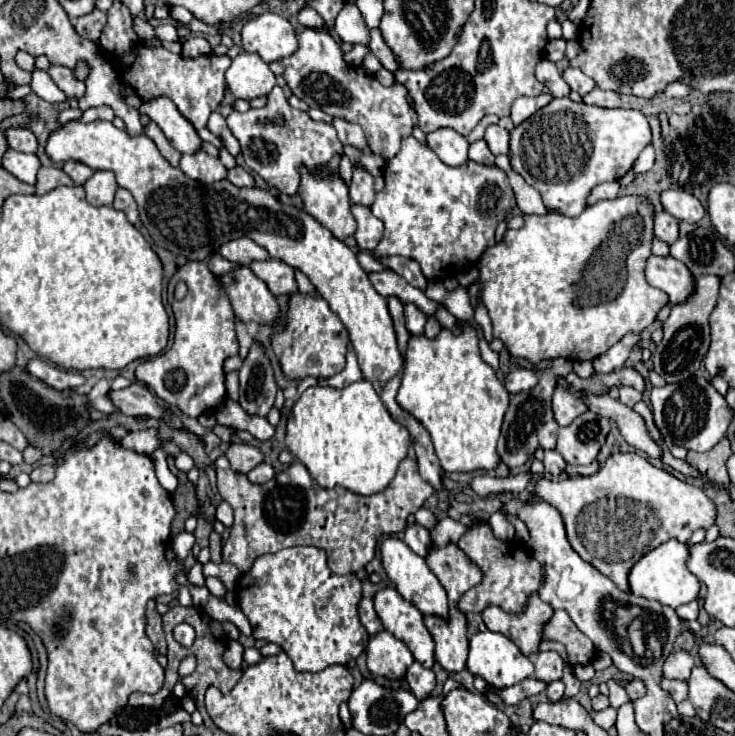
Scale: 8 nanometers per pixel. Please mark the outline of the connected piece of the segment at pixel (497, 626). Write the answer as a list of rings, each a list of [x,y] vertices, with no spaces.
[[[537,593],[533,595],[533,603],[529,603],[523,613],[505,613],[501,607],[489,605],[481,615],[489,631],[501,633],[509,637],[523,655],[533,655],[539,651],[539,643],[543,639],[543,627],[553,617],[553,609],[539,599]]]

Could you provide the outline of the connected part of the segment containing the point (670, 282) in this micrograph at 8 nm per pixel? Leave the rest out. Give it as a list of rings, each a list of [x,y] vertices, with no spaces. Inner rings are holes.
[[[651,255],[645,269],[649,285],[665,291],[673,305],[683,305],[695,293],[695,277],[673,257]]]

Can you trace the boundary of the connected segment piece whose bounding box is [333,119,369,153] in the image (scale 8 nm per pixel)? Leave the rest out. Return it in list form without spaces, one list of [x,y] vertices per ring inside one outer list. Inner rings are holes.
[[[333,119],[333,127],[337,129],[339,141],[343,145],[353,145],[353,147],[357,147],[363,153],[369,151],[367,141],[365,141],[365,133],[363,133],[363,129],[359,125],[353,125],[353,123],[341,121],[341,119]]]

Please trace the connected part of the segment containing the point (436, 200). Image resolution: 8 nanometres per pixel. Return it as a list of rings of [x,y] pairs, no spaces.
[[[405,137],[397,157],[387,161],[383,177],[385,189],[375,195],[371,211],[377,219],[385,223],[385,235],[373,249],[373,257],[375,259],[389,255],[409,257],[419,263],[423,275],[431,281],[441,281],[475,267],[483,251],[495,245],[495,229],[499,221],[503,221],[517,207],[505,171],[501,171],[499,167],[477,165],[473,161],[467,161],[465,165],[459,167],[449,167],[429,147],[421,145],[413,137]]]

